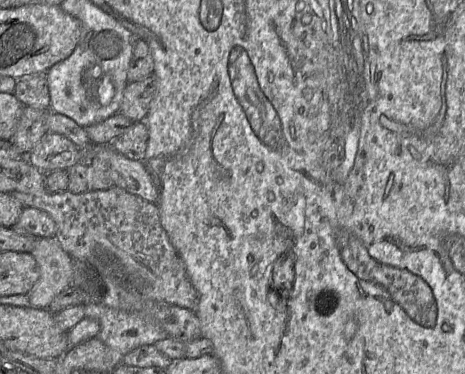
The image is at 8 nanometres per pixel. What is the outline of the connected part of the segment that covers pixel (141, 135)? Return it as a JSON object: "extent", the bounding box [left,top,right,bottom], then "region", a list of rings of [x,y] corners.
{"extent":[110,121,148,160],"region":[[[144,121],[133,122],[123,133],[114,138],[110,146],[119,154],[143,160],[148,142],[148,130]]]}

